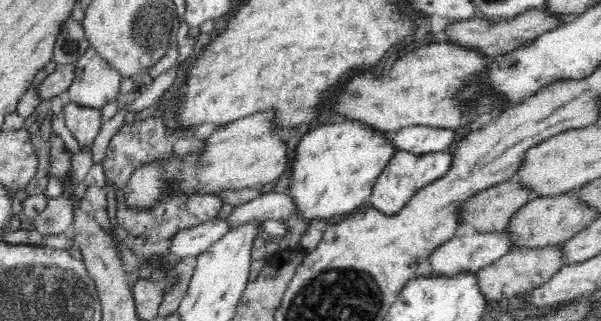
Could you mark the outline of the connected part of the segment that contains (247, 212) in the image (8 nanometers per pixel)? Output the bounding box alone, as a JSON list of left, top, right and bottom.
[226,192,294,228]

